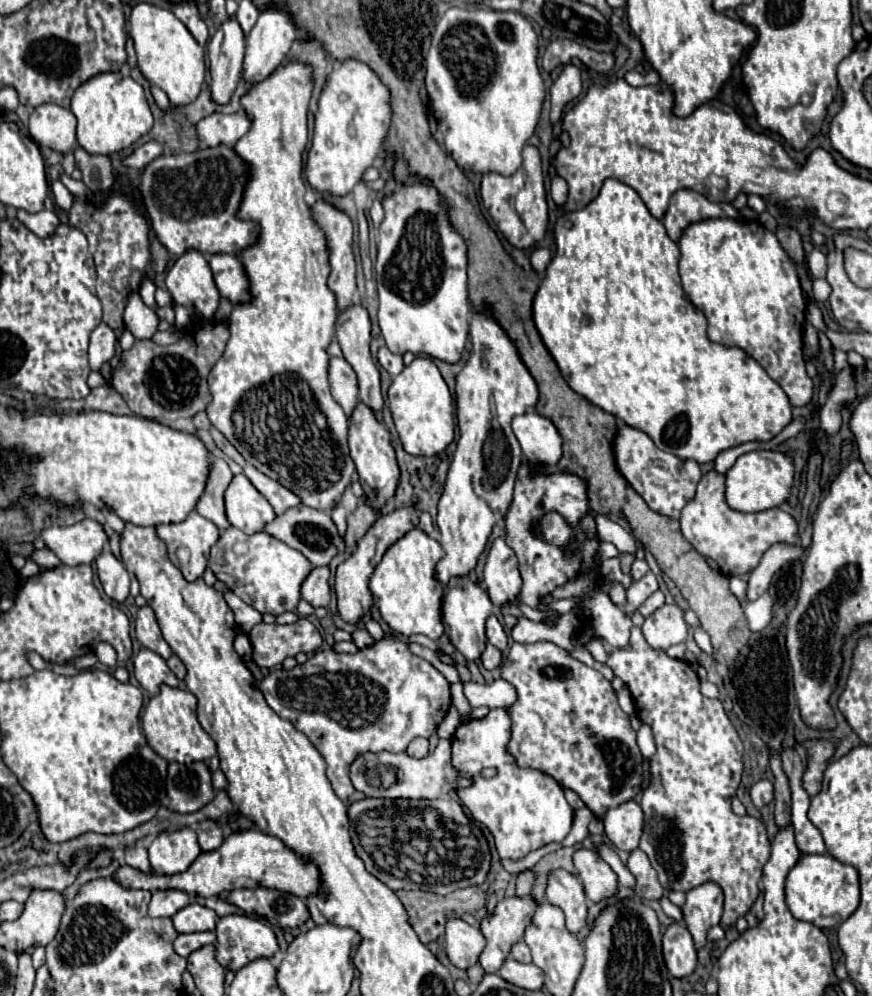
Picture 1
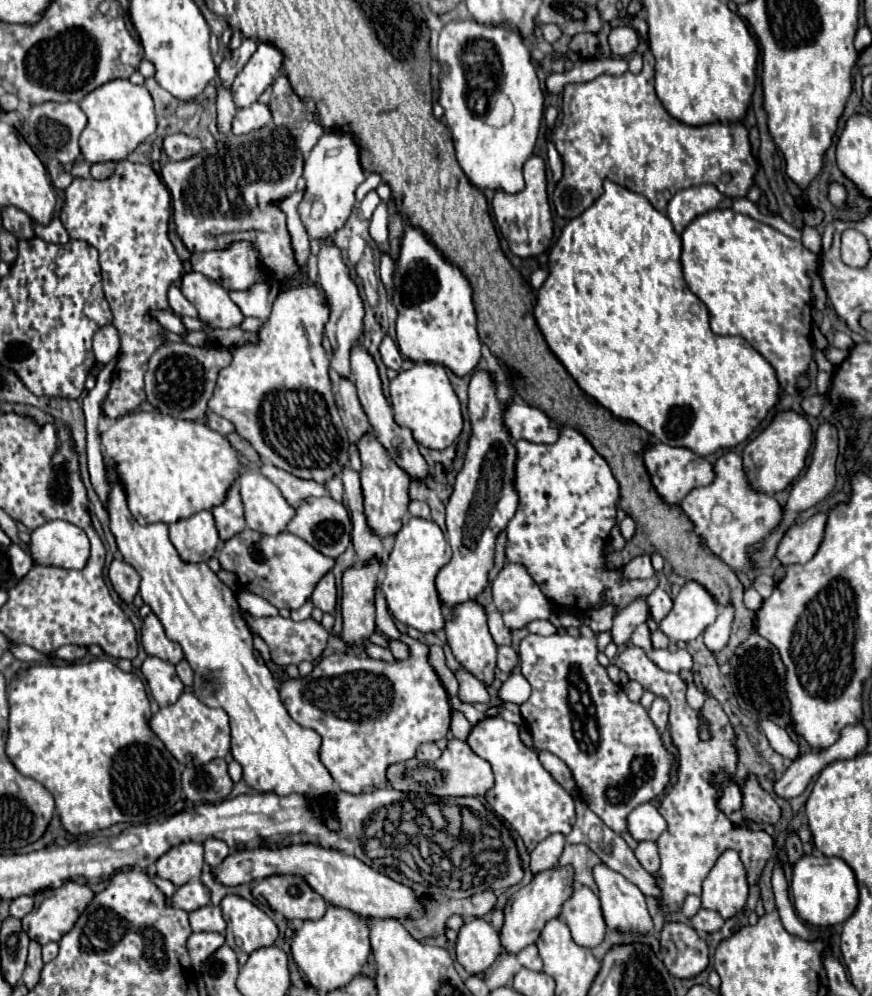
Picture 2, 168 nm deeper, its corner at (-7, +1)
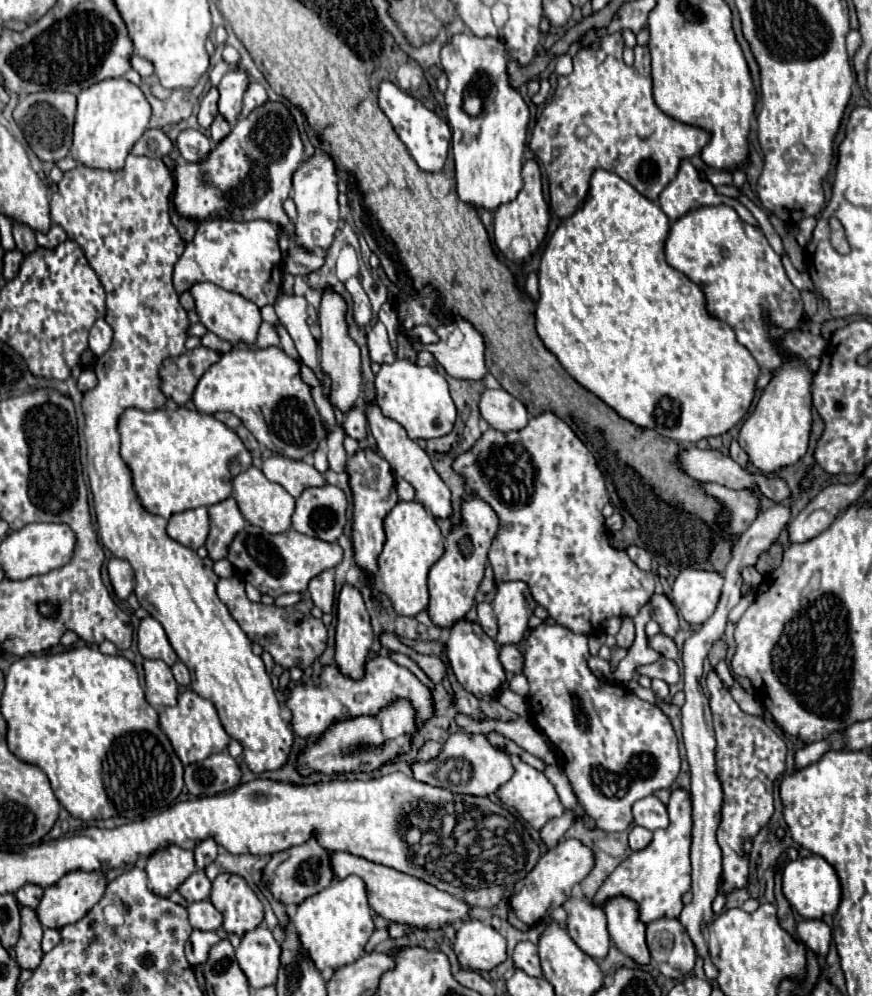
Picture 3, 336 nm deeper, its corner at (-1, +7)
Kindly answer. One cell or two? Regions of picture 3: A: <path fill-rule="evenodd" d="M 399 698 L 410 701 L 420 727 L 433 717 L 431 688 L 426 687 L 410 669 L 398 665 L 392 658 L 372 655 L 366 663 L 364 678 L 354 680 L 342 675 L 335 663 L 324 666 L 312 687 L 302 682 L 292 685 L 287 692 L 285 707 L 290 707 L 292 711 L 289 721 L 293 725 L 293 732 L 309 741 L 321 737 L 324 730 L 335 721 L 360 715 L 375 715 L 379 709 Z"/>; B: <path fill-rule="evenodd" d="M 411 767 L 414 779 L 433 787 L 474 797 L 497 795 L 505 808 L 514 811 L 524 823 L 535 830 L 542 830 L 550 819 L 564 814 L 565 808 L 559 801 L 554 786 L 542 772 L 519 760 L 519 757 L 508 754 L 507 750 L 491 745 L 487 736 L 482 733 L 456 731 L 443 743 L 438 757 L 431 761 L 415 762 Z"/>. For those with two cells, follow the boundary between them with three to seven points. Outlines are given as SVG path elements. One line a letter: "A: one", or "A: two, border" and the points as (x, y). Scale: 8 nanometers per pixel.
A: one
B: two, border (510, 754), (509, 758), (514, 772), (495, 794)

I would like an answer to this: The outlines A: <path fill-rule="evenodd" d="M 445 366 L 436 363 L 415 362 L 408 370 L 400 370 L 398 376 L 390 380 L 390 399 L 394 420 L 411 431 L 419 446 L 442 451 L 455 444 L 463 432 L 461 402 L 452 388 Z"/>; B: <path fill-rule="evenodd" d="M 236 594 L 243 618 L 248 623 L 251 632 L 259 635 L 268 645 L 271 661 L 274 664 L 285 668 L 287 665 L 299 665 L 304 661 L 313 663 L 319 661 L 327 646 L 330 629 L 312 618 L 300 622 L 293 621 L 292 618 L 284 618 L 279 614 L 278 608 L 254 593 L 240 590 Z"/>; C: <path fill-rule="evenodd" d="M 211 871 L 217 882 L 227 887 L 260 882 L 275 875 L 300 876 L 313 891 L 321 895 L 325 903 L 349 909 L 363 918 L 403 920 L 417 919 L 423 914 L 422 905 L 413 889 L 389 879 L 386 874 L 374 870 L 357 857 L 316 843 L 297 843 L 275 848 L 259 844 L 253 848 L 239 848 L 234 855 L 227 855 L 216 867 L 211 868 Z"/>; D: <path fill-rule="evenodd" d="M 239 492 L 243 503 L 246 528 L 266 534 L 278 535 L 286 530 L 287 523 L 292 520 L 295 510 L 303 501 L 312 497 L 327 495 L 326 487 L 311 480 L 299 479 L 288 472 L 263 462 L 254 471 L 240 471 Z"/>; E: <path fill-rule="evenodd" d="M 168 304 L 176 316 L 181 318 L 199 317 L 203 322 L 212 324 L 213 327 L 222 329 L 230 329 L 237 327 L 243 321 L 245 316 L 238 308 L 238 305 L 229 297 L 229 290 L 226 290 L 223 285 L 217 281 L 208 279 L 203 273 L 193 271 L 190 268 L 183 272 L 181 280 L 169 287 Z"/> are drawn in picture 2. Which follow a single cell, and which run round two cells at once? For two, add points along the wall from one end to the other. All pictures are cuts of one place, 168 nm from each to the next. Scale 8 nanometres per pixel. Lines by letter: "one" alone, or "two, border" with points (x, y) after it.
A: one
B: two, border (244, 615), (246, 613), (255, 617), (278, 615)
C: one
D: two, border (256, 470), (263, 474), (295, 509)
E: two, border (178, 283), (177, 285), (181, 293), (194, 307), (199, 316)

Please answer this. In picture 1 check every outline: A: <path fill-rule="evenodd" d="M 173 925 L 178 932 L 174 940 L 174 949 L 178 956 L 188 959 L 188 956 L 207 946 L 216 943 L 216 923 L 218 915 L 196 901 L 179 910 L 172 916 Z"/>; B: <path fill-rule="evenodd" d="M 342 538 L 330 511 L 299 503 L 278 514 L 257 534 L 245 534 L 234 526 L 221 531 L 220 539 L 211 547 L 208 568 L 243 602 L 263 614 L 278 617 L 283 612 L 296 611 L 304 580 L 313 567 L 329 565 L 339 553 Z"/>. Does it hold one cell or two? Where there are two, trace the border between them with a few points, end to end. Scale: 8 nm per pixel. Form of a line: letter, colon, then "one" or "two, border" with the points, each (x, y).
A: two, border (213, 931), (204, 930), (178, 933)
B: two, border (263, 531), (297, 549), (314, 566)

